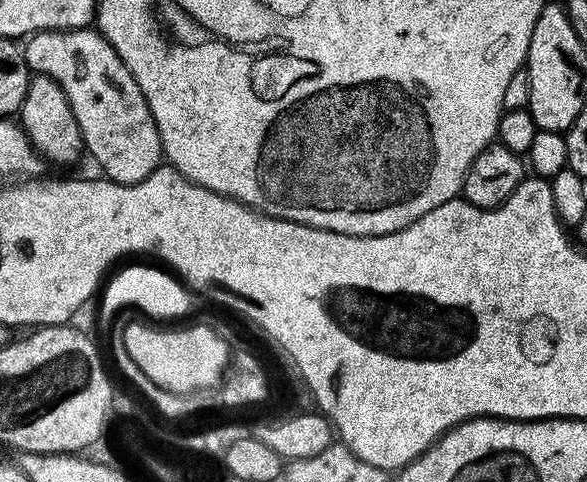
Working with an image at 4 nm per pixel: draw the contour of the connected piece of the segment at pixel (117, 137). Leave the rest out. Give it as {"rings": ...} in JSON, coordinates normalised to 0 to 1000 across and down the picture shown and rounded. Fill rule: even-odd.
{"rings":[[[158,56],[124,58],[114,66],[61,66],[43,85],[41,106],[53,151],[87,158],[90,166],[102,170],[102,187],[109,187],[123,220],[123,237],[129,237],[129,253],[136,253],[145,313],[174,346],[172,363],[182,376],[198,382],[237,382],[271,349],[279,326],[259,228],[232,162],[225,162],[204,112],[198,112],[194,98],[174,77],[172,66]]]}

